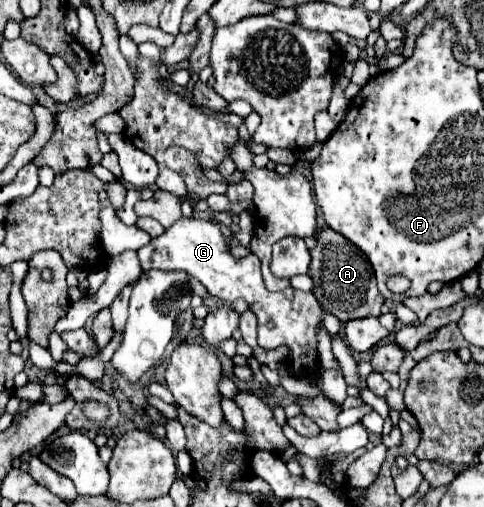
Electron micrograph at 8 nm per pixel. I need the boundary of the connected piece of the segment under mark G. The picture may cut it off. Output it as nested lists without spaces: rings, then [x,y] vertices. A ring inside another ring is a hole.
[[[179,219],[173,227],[165,229],[163,235],[151,239],[145,247],[137,251],[143,271],[161,269],[161,271],[185,271],[195,277],[211,295],[223,301],[243,299],[257,317],[257,341],[263,349],[287,347],[287,369],[293,371],[293,377],[313,377],[319,369],[317,355],[317,327],[323,321],[323,311],[309,291],[297,291],[287,287],[285,291],[271,293],[267,291],[261,277],[261,261],[249,253],[247,257],[235,259],[227,247],[223,233],[219,233],[217,223],[207,219]]]

